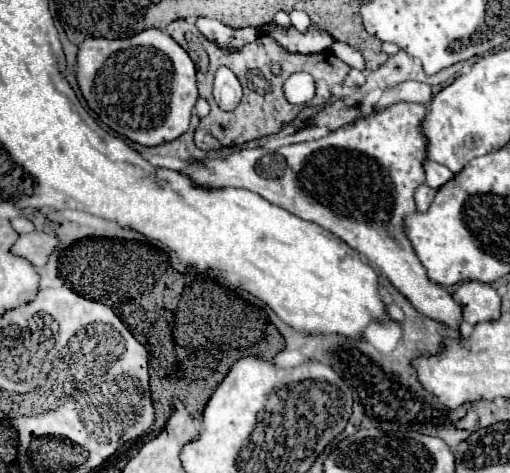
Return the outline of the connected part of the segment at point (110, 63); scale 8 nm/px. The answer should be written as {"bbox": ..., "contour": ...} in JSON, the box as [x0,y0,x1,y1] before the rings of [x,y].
{"bbox":[76,28,198,146],"contour":[[[150,28],[124,40],[86,38],[78,48],[80,48],[76,56],[78,88],[88,108],[96,112],[98,120],[104,122],[108,128],[112,128],[116,134],[126,136],[128,140],[142,146],[160,146],[160,144],[176,140],[188,130],[190,114],[198,100],[196,70],[186,50],[182,50],[182,46],[176,44],[166,32]]]}

